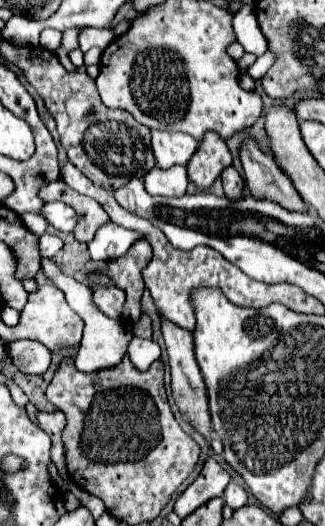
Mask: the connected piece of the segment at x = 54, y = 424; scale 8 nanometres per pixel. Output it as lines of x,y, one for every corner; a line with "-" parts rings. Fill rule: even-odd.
60,410
53,412
36,411
36,419
39,427
52,438
52,462
58,468
58,474
64,482
70,482
70,476
66,472
64,450
62,450
62,428
66,425
64,413

